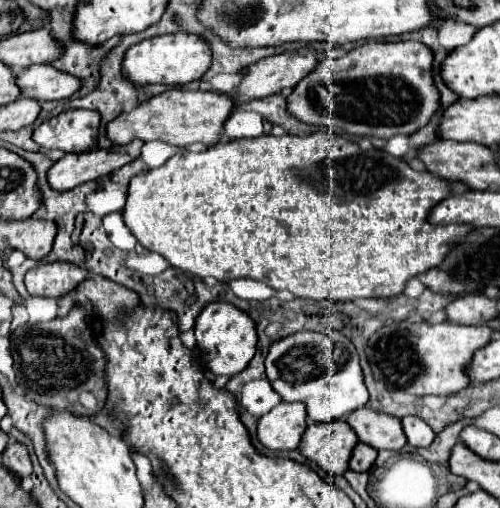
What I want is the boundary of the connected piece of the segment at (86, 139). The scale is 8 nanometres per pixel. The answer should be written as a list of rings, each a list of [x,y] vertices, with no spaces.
[[[69,109],[41,123],[33,131],[35,143],[43,149],[63,149],[65,153],[83,153],[97,147],[101,113],[91,109]]]

